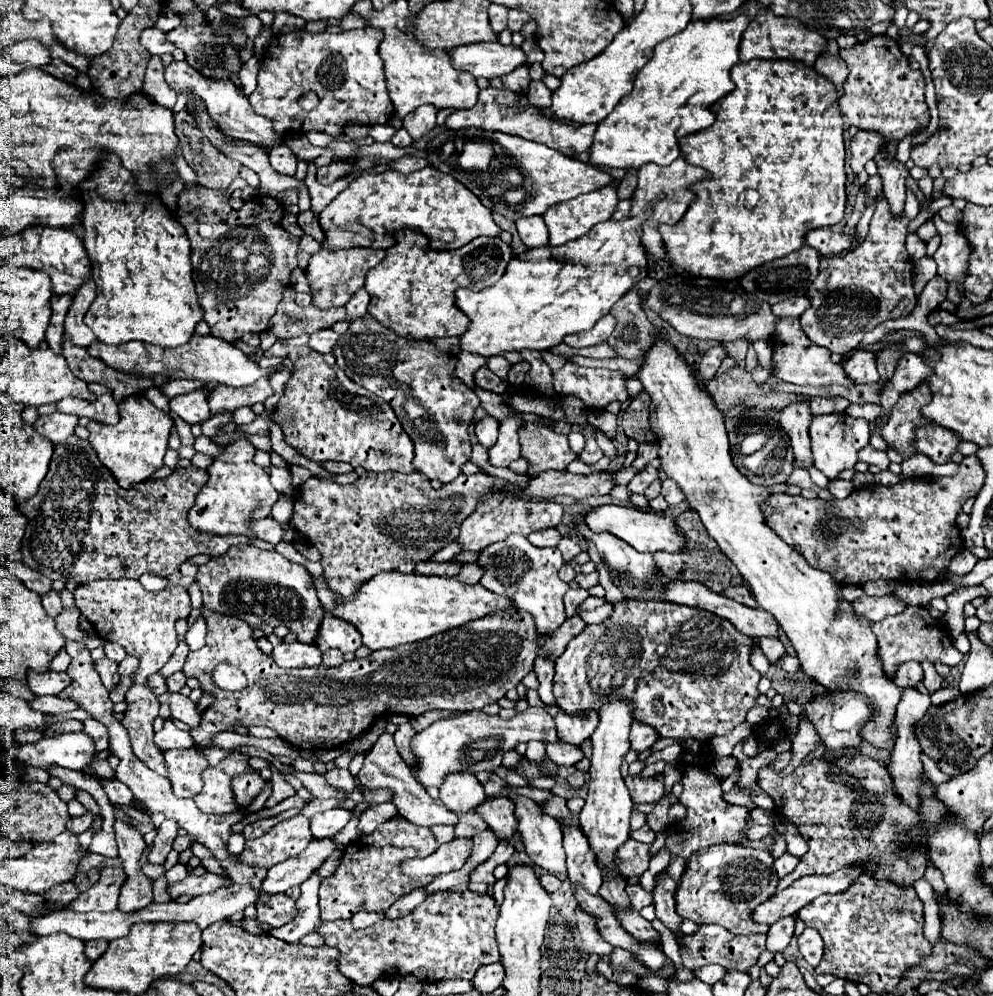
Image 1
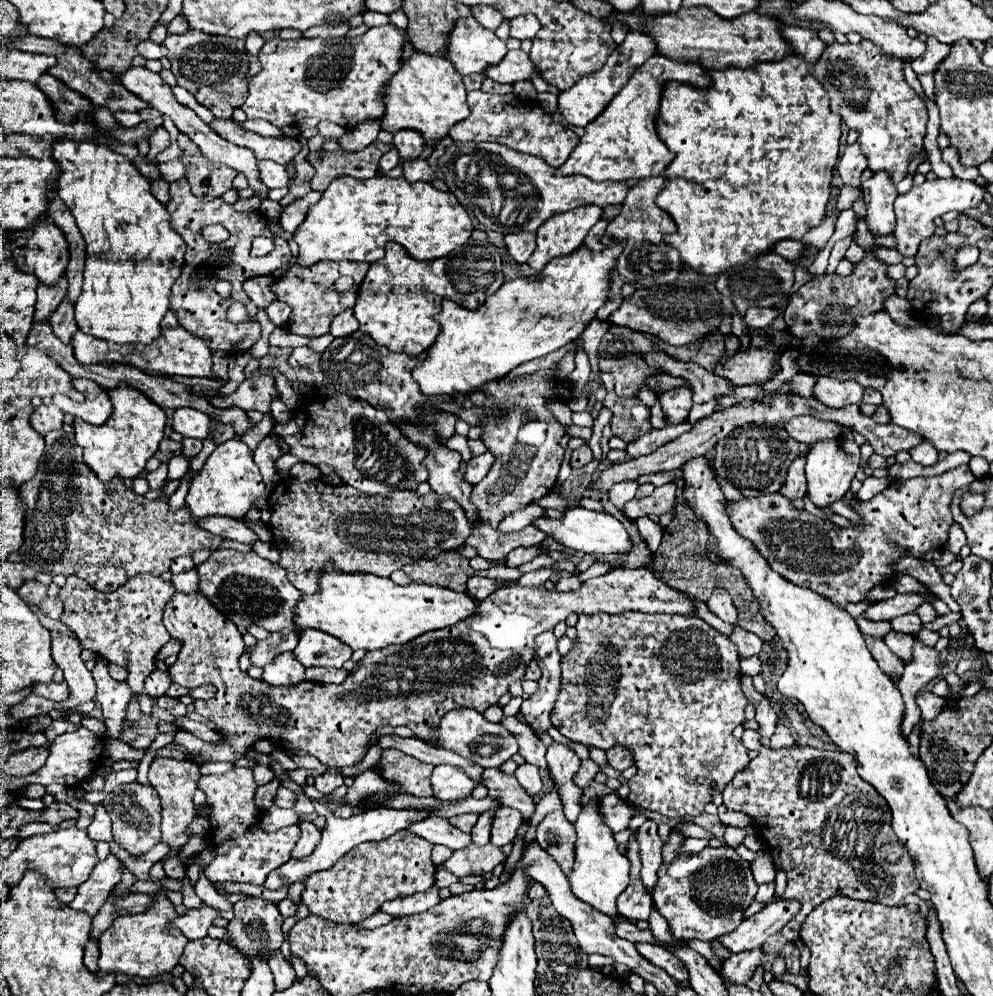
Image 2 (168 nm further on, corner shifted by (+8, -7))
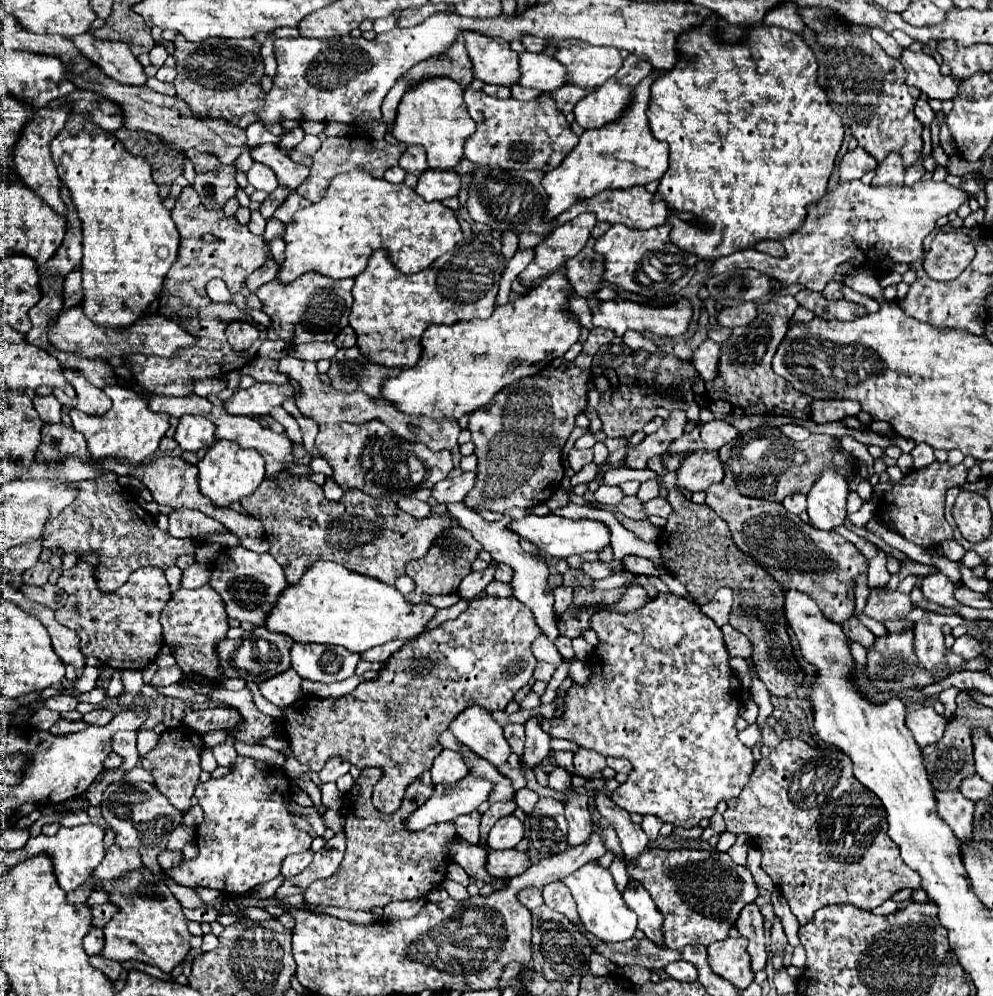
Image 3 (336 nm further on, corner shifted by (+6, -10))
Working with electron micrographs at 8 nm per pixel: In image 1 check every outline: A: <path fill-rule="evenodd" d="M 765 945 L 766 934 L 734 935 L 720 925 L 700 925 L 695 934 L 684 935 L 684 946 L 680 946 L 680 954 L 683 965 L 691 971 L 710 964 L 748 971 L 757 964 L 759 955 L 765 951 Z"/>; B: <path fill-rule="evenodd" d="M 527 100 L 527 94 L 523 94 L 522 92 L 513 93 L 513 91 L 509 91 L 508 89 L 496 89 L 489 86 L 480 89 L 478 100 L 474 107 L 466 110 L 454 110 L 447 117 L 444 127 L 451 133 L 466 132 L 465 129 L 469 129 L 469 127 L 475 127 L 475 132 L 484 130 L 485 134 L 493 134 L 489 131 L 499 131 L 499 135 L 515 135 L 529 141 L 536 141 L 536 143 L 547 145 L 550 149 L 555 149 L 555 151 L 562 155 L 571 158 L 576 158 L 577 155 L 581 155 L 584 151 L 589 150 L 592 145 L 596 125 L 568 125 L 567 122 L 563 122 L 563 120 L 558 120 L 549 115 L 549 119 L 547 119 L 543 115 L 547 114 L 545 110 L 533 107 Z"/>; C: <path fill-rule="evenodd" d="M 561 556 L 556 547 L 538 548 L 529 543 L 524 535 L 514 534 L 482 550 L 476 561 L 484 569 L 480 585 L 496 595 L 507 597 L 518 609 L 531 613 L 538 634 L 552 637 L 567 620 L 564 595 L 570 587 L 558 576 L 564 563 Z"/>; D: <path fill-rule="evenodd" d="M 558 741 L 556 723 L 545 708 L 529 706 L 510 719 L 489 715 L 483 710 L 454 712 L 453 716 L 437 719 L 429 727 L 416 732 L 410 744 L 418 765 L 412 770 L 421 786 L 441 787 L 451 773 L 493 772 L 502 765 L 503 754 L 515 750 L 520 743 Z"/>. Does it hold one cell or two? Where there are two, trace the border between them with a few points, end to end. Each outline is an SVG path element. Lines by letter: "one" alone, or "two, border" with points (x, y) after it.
A: one
B: one
C: one
D: one

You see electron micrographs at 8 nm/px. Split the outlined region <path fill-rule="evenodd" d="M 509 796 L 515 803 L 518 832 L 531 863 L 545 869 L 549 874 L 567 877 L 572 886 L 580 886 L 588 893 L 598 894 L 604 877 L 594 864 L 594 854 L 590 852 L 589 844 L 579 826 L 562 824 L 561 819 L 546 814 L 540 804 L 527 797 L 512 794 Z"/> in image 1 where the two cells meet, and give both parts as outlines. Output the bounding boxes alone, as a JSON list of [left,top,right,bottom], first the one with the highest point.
[[509,794,567,877],[561,823,604,894]]

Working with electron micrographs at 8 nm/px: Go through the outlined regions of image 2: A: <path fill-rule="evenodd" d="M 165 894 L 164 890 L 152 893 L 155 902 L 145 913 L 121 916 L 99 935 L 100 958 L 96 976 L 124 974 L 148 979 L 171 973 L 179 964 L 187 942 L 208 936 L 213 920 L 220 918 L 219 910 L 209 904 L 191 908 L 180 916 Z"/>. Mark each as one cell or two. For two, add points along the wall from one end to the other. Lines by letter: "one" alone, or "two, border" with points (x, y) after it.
A: two, border (177, 914), (170, 921), (170, 924), (174, 928), (176, 927), (188, 940)

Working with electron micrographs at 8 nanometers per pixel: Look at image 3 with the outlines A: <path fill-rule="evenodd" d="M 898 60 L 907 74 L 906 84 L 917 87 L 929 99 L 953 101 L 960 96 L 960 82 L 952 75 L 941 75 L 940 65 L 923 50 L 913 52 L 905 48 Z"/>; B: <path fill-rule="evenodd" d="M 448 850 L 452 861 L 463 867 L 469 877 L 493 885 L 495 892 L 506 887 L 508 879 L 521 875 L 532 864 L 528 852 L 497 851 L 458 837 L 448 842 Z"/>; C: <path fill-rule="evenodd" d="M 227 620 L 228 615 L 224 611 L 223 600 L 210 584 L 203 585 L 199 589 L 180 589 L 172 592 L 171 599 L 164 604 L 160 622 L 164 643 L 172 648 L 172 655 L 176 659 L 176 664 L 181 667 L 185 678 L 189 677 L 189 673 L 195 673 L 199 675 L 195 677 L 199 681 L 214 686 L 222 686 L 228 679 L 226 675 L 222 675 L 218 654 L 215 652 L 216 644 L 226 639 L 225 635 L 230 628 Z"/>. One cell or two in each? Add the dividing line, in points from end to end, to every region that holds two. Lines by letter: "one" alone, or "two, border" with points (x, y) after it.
A: one
B: two, border (488, 849), (485, 862), (486, 870), (490, 874), (507, 880)
C: one

